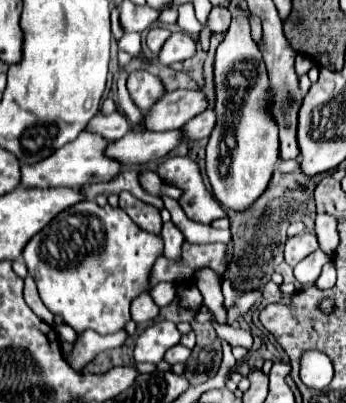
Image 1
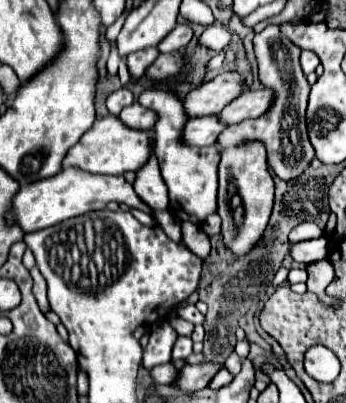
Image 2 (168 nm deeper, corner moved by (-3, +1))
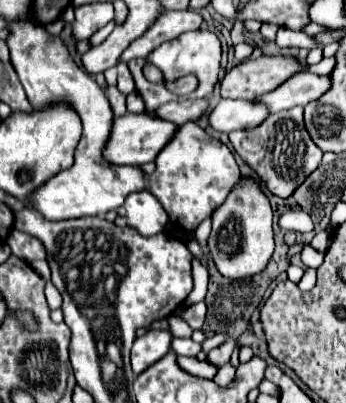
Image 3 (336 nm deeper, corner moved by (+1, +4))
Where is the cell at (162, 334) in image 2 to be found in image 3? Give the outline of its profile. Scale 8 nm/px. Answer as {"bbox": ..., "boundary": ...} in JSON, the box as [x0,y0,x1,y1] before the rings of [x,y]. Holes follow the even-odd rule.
{"bbox":[132,329,170,375],"boundary":[[[152,329],[146,335],[138,337],[132,347],[132,371],[140,375],[144,369],[154,365],[160,357],[170,351],[170,331],[166,329]]]}

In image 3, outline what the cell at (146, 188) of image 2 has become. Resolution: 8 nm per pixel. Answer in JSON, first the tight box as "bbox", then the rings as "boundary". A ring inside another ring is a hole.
{"bbox":[124,189,170,237],"boundary":[[[148,189],[128,195],[124,207],[126,207],[128,225],[146,237],[162,233],[170,225],[164,207],[160,207],[160,201],[154,199],[154,195]]]}

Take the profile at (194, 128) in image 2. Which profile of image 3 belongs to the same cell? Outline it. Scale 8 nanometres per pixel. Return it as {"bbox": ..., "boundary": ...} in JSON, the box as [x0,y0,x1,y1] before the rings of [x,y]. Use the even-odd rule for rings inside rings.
{"bbox":[206,99,268,133],"boundary":[[[224,99],[214,109],[208,111],[206,119],[214,131],[230,133],[234,129],[252,129],[260,125],[266,119],[266,115],[268,115],[268,109],[262,103]]]}

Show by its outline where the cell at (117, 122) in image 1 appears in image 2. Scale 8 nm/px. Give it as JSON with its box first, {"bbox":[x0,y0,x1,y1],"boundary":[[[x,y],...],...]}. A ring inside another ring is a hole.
{"bbox":[120,102,158,130],"boundary":[[[134,102],[132,106],[128,106],[128,108],[122,110],[120,120],[126,126],[138,128],[138,130],[150,130],[150,128],[154,128],[154,124],[158,120],[158,114],[154,110],[148,110],[148,108],[140,106],[138,102]]]}

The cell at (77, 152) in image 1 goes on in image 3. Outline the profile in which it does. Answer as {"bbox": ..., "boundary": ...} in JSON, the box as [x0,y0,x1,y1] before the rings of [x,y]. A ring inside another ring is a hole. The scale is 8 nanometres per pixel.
{"bbox":[104,113,176,167],"boundary":[[[126,113],[122,117],[114,117],[112,135],[108,137],[108,143],[104,145],[104,159],[112,165],[134,165],[134,167],[150,163],[160,153],[160,149],[172,139],[174,131],[176,131],[174,123],[156,119],[146,113],[140,113],[140,115]]]}

